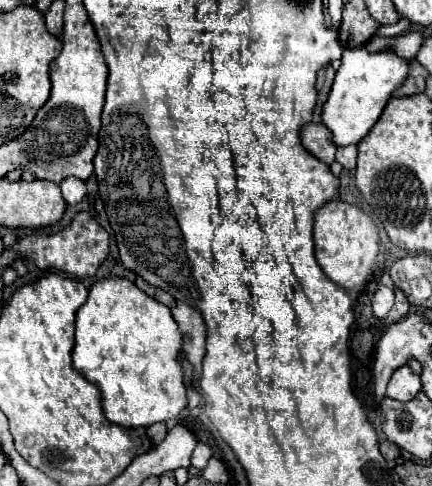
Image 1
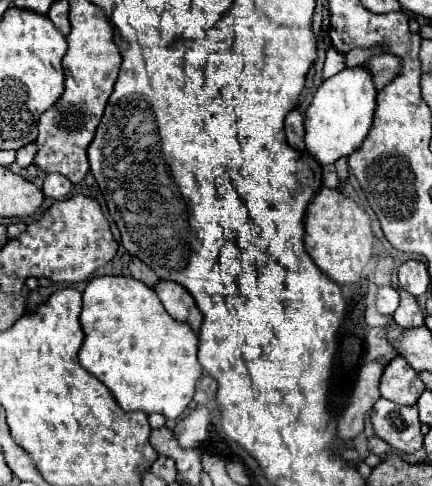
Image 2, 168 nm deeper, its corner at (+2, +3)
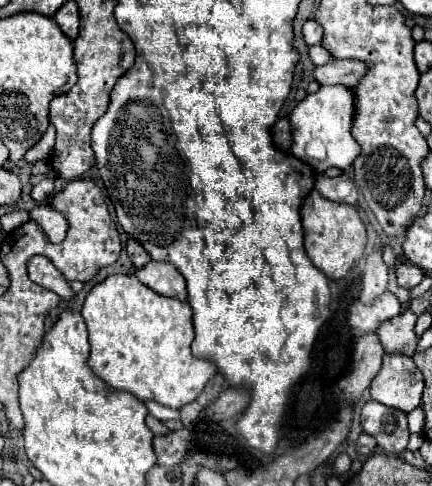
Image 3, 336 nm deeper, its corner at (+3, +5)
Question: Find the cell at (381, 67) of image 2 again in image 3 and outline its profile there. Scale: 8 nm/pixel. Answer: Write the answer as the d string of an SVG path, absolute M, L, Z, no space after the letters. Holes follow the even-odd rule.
M333 60L325 66L315 68L315 80L319 84L343 84L355 88L367 70L369 66L359 60Z

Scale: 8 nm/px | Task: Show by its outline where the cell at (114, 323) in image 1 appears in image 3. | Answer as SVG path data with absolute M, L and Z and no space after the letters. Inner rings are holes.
M133 274L107 276L95 284L83 302L81 314L89 328L89 368L93 368L105 384L131 392L141 402L155 400L161 406L179 410L193 402L217 372L213 364L191 354L191 306L159 296Z

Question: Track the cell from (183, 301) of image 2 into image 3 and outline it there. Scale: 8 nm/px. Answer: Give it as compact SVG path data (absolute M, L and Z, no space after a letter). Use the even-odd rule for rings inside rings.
M151 260L147 266L137 270L135 276L145 286L155 290L157 294L161 294L165 298L175 298L175 300L187 302L187 288L185 288L187 284L185 284L185 278L177 272L175 266Z

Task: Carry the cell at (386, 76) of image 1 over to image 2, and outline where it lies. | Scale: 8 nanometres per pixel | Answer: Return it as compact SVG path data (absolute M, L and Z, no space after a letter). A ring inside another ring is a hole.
M362 66L344 68L340 74L324 80L322 86L314 94L312 104L304 112L304 130L306 130L304 144L306 144L306 152L312 154L322 166L334 164L338 158L348 158L364 142L364 138L366 138L366 134L368 134L368 130L372 126L374 108L376 108L376 88L372 86L372 76L368 76L368 72Z

